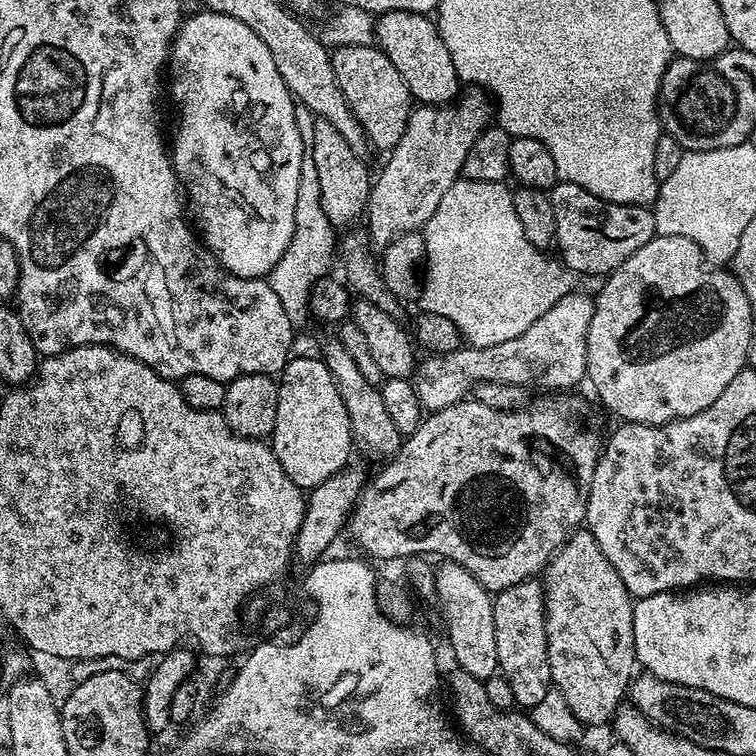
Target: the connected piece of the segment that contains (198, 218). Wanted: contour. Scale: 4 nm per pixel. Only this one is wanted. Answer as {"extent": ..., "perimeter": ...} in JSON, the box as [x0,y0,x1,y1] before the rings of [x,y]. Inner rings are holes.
{"extent":[170,10,303,280],"perimeter":[[[200,10],[197,16],[192,16],[181,23],[180,28],[176,31],[176,36],[172,39],[172,47],[170,49],[170,72],[172,68],[172,100],[176,103],[176,108],[180,111],[180,121],[176,124],[176,137],[170,140],[170,155],[172,157],[172,169],[176,171],[177,181],[182,185],[183,191],[186,193],[186,208],[190,213],[191,223],[194,225],[195,231],[198,233],[205,248],[210,249],[216,256],[216,261],[224,267],[230,274],[241,276],[242,278],[250,278],[258,280],[267,277],[277,266],[282,254],[286,252],[286,248],[290,246],[290,240],[294,233],[294,214],[295,206],[297,205],[297,189],[298,178],[301,173],[303,144],[298,134],[298,122],[294,118],[294,110],[296,104],[294,97],[289,92],[286,82],[282,82],[282,74],[278,74],[278,66],[274,66],[274,58],[270,58],[270,50],[266,50],[266,42],[262,42],[262,38],[258,38],[258,34],[254,34],[254,30],[250,30],[250,26],[246,26],[246,22],[238,22],[238,18],[230,18],[226,14],[218,14],[207,10]]]}

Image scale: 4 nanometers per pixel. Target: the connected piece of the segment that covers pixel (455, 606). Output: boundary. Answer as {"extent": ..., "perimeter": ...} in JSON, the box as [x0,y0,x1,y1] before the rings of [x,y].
{"extent":[435,561,499,681],"perimeter":[[[445,561],[441,565],[435,569],[436,590],[438,590],[440,610],[444,612],[452,654],[457,662],[455,665],[461,671],[473,674],[479,680],[485,681],[499,671],[493,595],[488,593],[462,565],[452,561]]]}

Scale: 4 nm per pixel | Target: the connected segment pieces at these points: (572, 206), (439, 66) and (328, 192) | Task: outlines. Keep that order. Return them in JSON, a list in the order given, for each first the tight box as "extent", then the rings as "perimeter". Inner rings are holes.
[{"extent":[550,180,657,277],"perimeter":[[[565,180],[553,186],[550,195],[556,227],[554,244],[560,247],[560,256],[572,272],[581,272],[584,276],[607,277],[608,273],[622,266],[622,262],[626,262],[634,250],[642,250],[646,242],[657,236],[651,207],[643,204],[615,204]]]},{"extent":[375,12,462,106],"perimeter":[[[385,12],[375,17],[375,43],[384,51],[386,58],[390,58],[390,62],[394,62],[394,70],[398,70],[398,74],[402,74],[402,82],[406,82],[409,94],[412,95],[413,101],[419,102],[424,106],[448,106],[457,99],[458,91],[456,90],[462,86],[461,80],[456,77],[454,70],[454,61],[450,59],[450,50],[446,50],[446,42],[442,42],[440,31],[436,29],[435,19],[429,18],[422,12]]]},{"extent":[314,119,370,230],"perimeter":[[[317,119],[314,126],[314,161],[318,170],[318,183],[321,190],[321,204],[329,222],[336,230],[348,230],[353,227],[356,219],[365,215],[368,207],[370,191],[370,175],[363,164],[361,153],[350,150],[346,138],[338,134],[330,122]],[[342,228],[342,229],[341,229]]]}]

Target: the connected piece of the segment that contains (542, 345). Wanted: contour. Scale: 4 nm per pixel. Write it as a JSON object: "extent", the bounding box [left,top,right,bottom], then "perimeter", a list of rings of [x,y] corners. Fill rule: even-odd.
{"extent":[414,292,594,412],"perimeter":[[[580,292],[565,294],[530,330],[518,334],[507,342],[495,346],[474,348],[462,346],[456,351],[427,355],[417,365],[414,387],[421,407],[428,412],[437,412],[448,405],[457,404],[471,393],[480,381],[510,383],[529,386],[537,384],[540,390],[572,390],[579,380],[588,374],[586,346],[590,318],[594,318],[594,300]]]}

